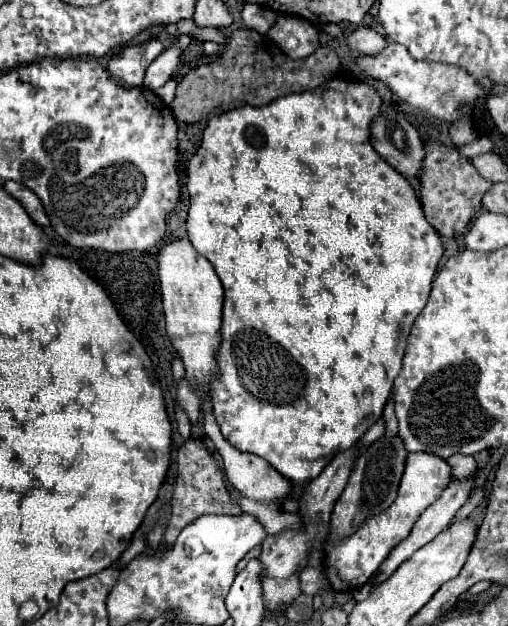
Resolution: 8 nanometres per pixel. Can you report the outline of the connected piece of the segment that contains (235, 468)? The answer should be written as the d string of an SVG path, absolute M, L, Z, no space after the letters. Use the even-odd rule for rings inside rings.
M204 397L204 401L202 401L202 415L204 415L204 431L212 439L214 447L218 449L218 453L222 455L226 477L234 485L234 489L238 489L244 497L258 499L258 501L260 499L284 501L288 497L288 491L290 491L290 481L286 477L282 477L276 469L272 469L262 457L256 457L252 453L242 453L242 451L234 449L232 445L228 445L228 441L224 441L224 437L222 437L218 425L216 425L216 419L214 419L214 413L212 413L212 405L210 405L208 397Z

